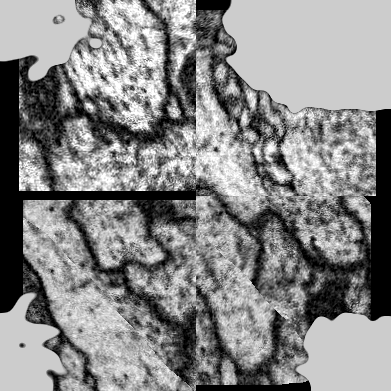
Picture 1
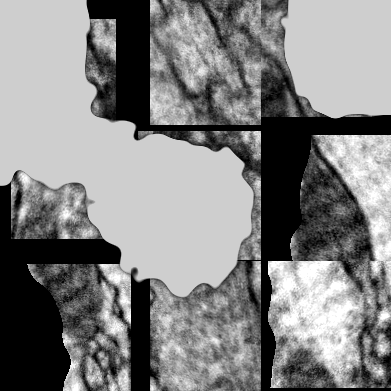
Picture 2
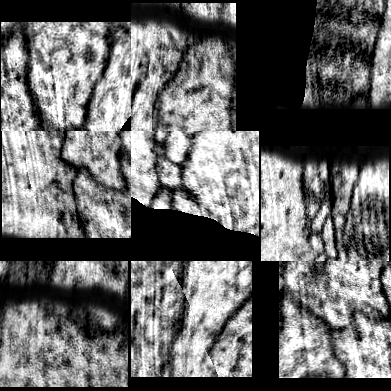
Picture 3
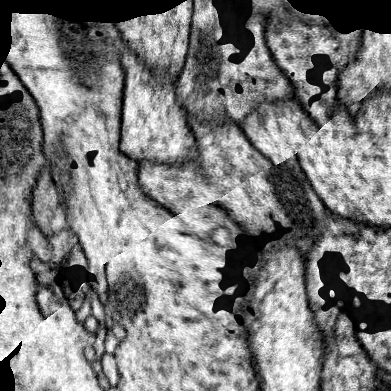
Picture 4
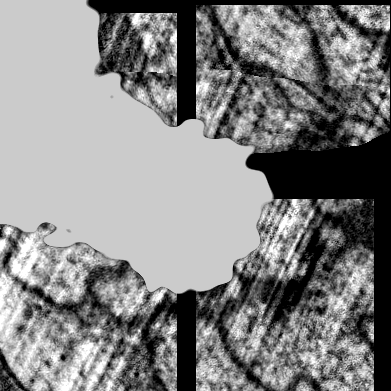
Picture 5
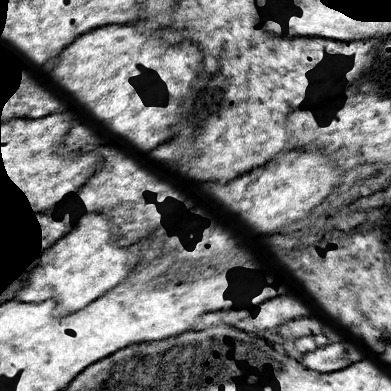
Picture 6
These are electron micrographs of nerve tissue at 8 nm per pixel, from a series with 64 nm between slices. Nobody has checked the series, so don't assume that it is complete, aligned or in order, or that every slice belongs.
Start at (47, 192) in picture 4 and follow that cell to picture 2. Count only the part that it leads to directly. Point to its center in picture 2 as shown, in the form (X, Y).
(109, 324)

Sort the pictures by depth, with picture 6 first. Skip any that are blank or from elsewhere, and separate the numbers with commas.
6, 5, 2, 1, 3, 4

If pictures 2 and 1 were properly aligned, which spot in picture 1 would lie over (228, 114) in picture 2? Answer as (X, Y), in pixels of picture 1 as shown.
(144, 283)

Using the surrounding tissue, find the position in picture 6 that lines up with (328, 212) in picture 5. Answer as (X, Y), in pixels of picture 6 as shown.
(158, 9)

